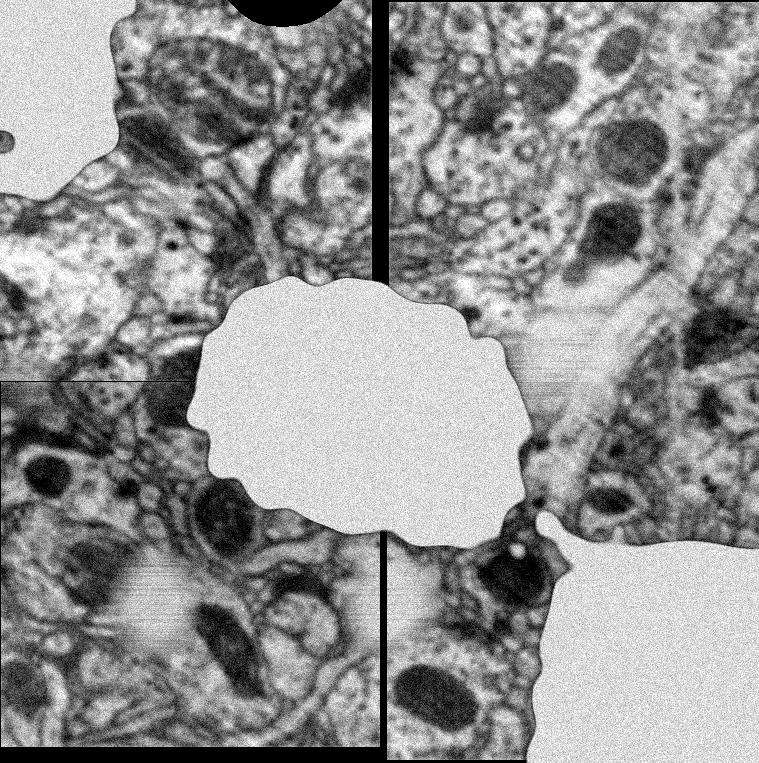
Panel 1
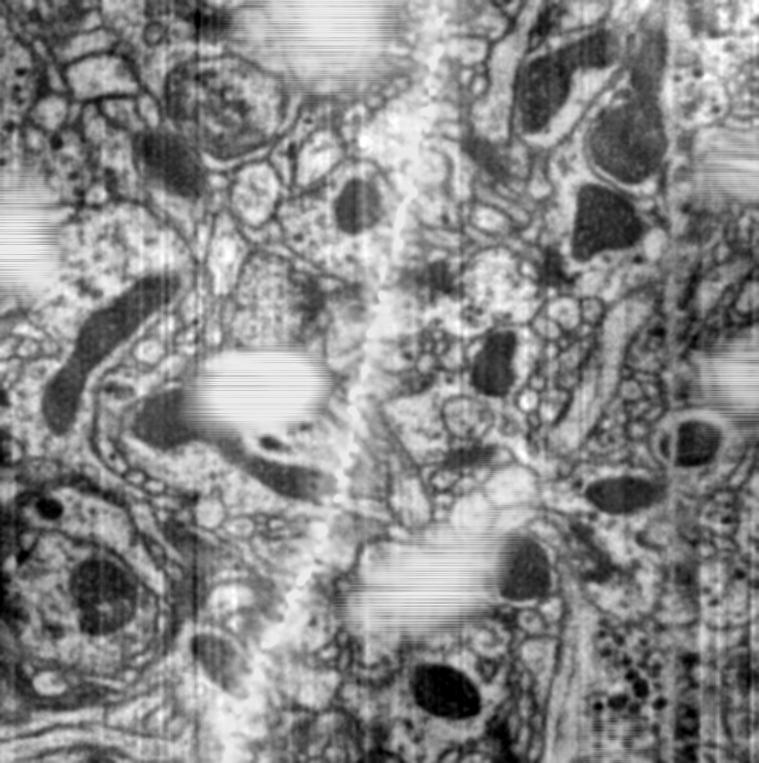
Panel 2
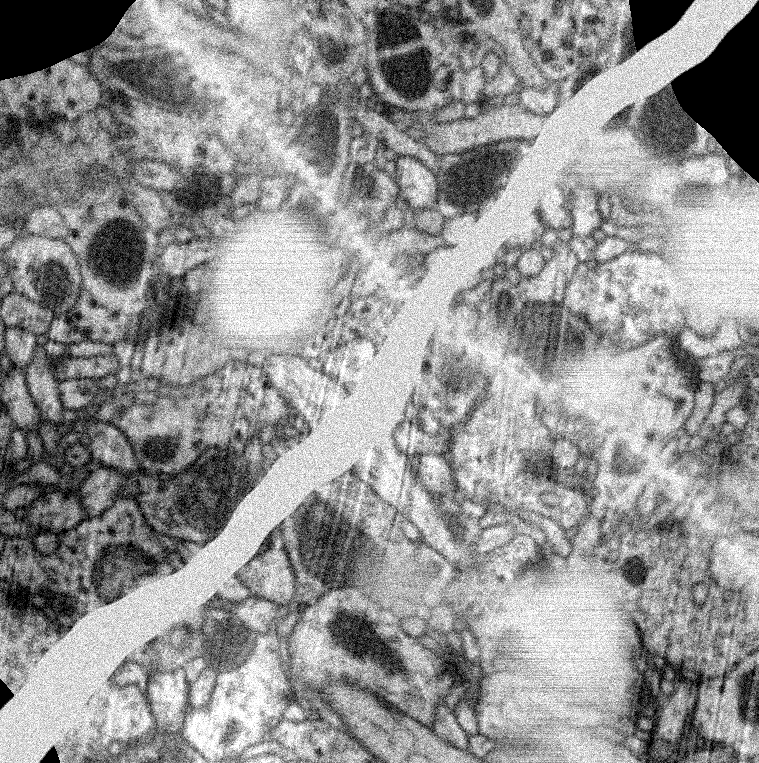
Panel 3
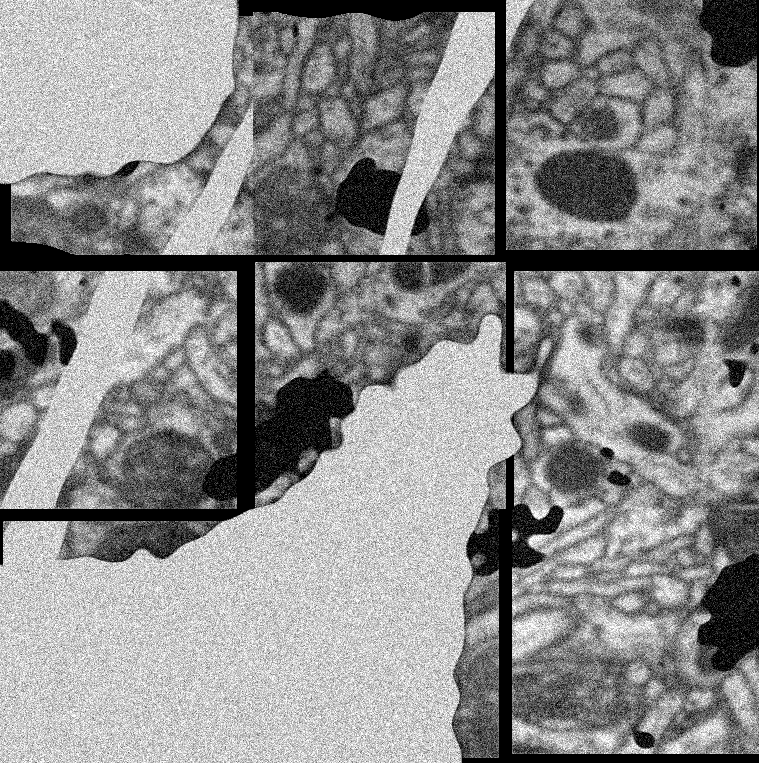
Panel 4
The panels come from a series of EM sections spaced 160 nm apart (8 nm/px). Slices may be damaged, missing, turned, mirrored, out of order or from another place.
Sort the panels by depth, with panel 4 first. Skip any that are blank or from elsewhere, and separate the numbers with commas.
4, 3, 2, 1

